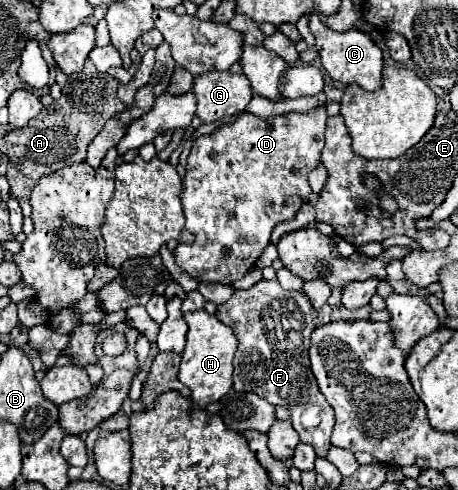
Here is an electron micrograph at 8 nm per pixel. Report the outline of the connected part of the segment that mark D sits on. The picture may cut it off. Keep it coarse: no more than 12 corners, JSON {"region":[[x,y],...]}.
{"region":[[326,106],[192,138],[176,264],[234,284],[312,194]]}

